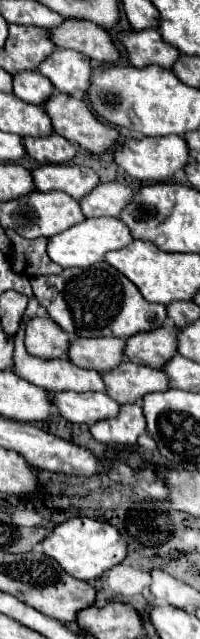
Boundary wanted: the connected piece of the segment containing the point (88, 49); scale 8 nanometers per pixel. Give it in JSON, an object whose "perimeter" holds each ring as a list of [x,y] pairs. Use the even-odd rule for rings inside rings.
{"perimeter":[[[65,20],[65,24],[51,30],[51,38],[57,48],[77,50],[95,62],[115,64],[121,58],[109,32],[87,20]]]}

